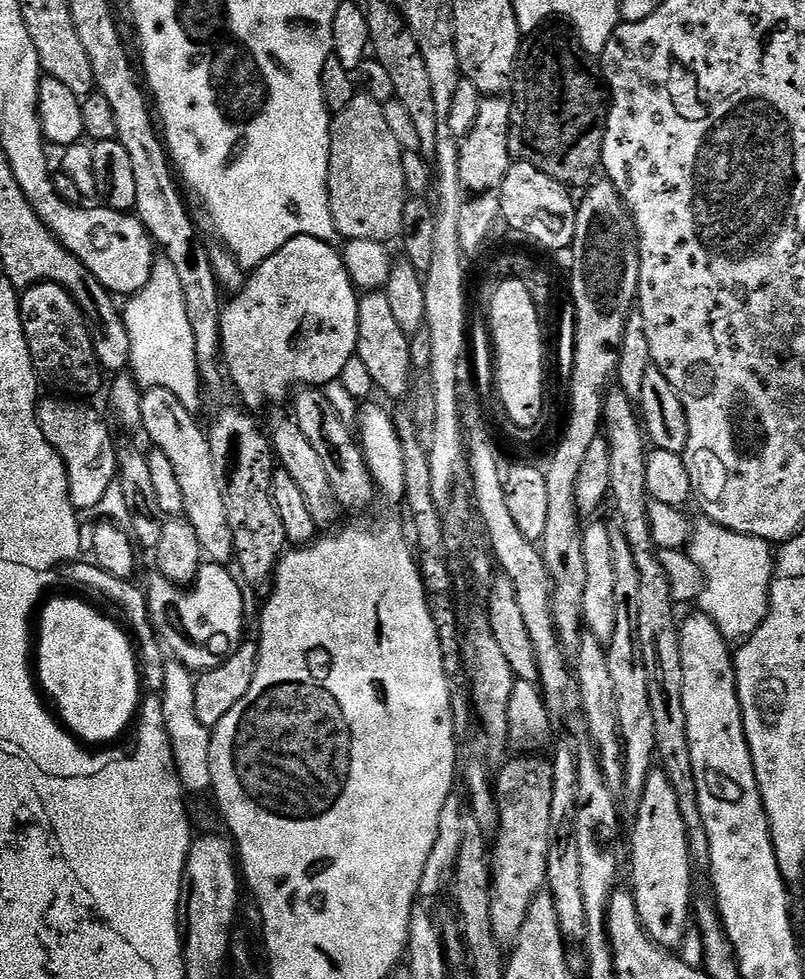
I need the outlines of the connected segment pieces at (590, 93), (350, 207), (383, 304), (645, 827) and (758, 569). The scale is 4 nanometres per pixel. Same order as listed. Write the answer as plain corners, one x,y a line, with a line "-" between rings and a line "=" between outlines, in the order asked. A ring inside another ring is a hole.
548,27
536,28
527,33
520,42
518,71
510,88
512,121
508,149
517,161
533,164
538,170
542,170
542,174
554,178
559,184
583,189
593,183
592,175
600,168
610,93
599,63
589,59
588,52
580,45
579,35
567,27
=
358,92
346,110
335,113
331,124
331,154
328,163
328,197
337,233
347,241
366,240
393,243
403,228
406,202
410,198
403,173
404,149
387,125
383,103
=
368,290
360,296
358,306
358,342
356,356
364,363
368,376
392,400
400,400
413,387
414,367
411,358
410,336
398,326
390,298
384,290
=
664,770
648,773
644,793
638,798
640,810
636,816
636,825
632,828
630,840
630,860
632,856
632,885
630,891
636,898
638,918
655,944
668,950
679,949
690,934
690,925
694,920
694,899
692,900
692,872
694,865
687,840
687,828
682,820
678,806
678,794
=
703,523
695,525
686,549
704,575
704,589
698,601
699,611
714,621
725,640
743,642
760,629
768,616
774,579
773,545
762,538
735,532
721,524

